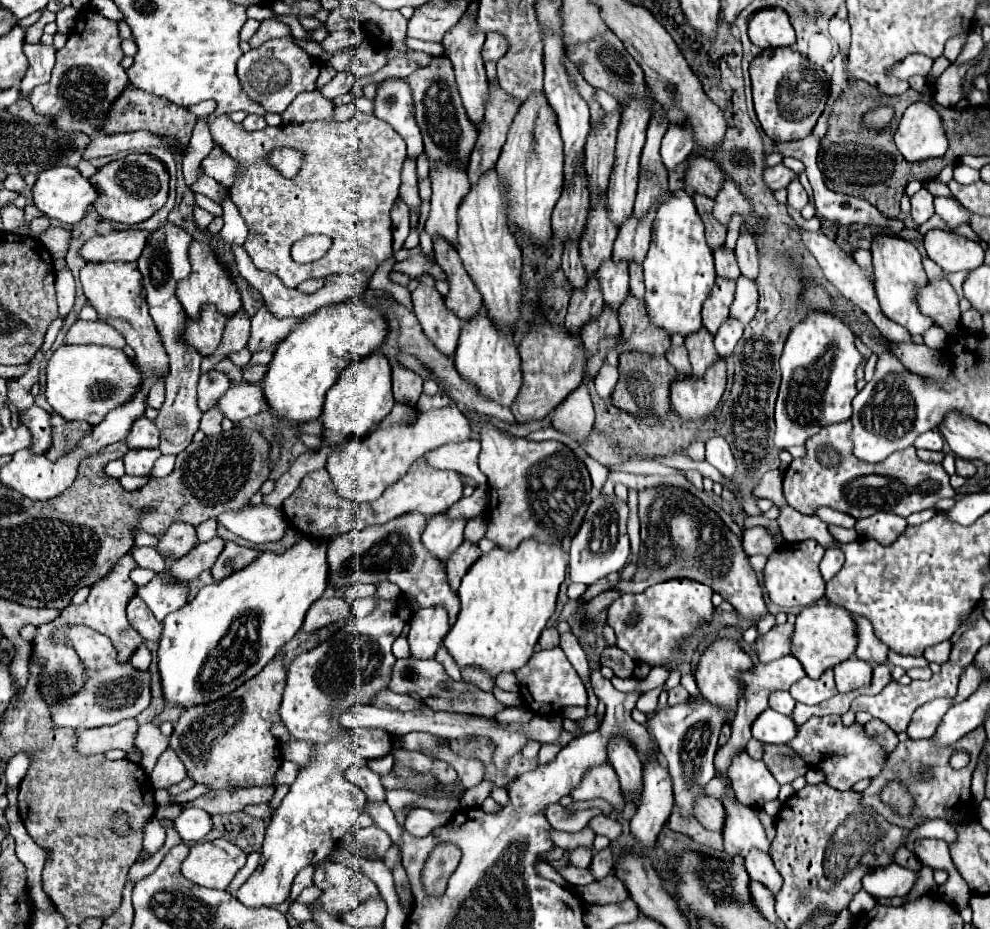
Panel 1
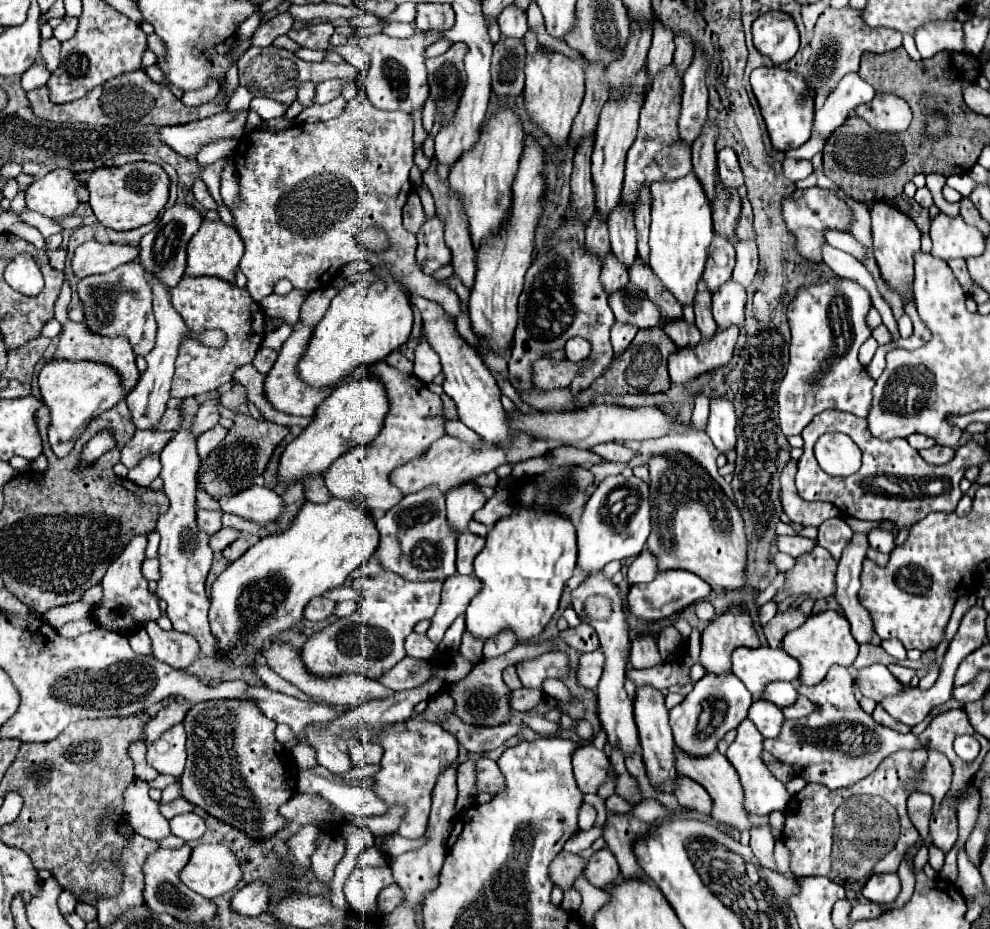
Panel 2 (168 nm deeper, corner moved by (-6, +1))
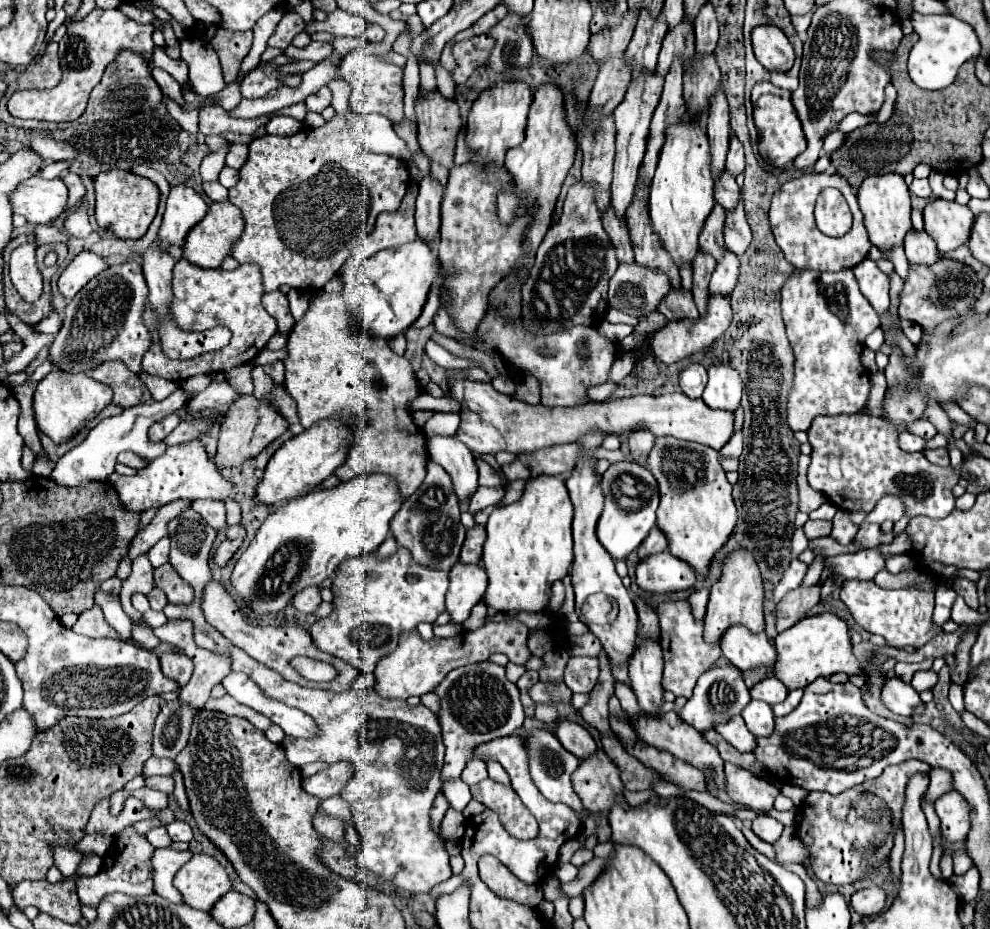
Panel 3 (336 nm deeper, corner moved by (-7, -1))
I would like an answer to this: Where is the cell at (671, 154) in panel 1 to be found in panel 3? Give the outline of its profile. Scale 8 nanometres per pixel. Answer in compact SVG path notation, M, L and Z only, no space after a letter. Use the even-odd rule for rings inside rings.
M706 3L700 9L700 15L694 23L694 35L696 35L696 55L704 57L714 51L718 41L718 21L714 15L714 9L710 3Z

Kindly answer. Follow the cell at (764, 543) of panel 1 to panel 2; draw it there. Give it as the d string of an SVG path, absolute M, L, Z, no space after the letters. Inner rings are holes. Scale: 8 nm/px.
M797 535L797 537L779 537L777 547L779 547L779 551L783 551L791 557L799 557L799 555L811 553L811 549L817 547L817 541L801 537L801 535Z

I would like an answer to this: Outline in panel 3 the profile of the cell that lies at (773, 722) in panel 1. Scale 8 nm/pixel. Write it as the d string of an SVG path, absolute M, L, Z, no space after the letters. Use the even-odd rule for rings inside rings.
M750 701L748 707L742 711L742 717L756 737L770 737L774 733L774 713L772 707L764 701Z

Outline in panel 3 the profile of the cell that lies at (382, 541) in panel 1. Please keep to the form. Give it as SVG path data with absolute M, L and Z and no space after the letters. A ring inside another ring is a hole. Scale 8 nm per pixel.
M428 461L428 475L424 483L412 497L404 499L402 507L390 521L390 531L396 543L400 547L406 547L418 565L440 571L452 569L452 565L458 561L466 529L460 523L460 509L458 499L452 491L452 481L440 465Z

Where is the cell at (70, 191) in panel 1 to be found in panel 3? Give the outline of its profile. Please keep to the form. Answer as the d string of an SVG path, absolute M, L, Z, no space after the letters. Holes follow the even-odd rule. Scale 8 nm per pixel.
M36 175L36 177L30 177L28 181L20 183L20 187L10 195L10 201L12 201L14 213L24 215L26 221L30 221L30 223L50 223L64 213L66 203L68 203L68 187L64 185L62 179L46 181L46 179L40 179Z

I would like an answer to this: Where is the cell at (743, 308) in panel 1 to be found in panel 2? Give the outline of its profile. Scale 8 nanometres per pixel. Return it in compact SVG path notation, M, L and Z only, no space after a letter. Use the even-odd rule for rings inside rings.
M753 239L747 241L737 241L735 243L735 253L737 253L737 263L733 269L733 279L739 281L743 287L747 287L757 271L757 245Z

